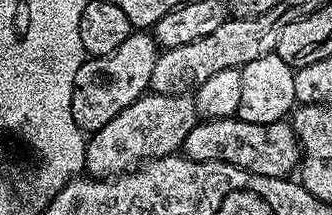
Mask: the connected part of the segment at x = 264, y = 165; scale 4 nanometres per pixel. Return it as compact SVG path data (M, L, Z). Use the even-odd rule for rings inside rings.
M234 116L198 121L191 132L187 132L183 154L196 162L226 162L259 176L284 178L292 175L292 170L294 173L298 169L301 146L297 143L295 132L288 121L247 124L243 119Z

